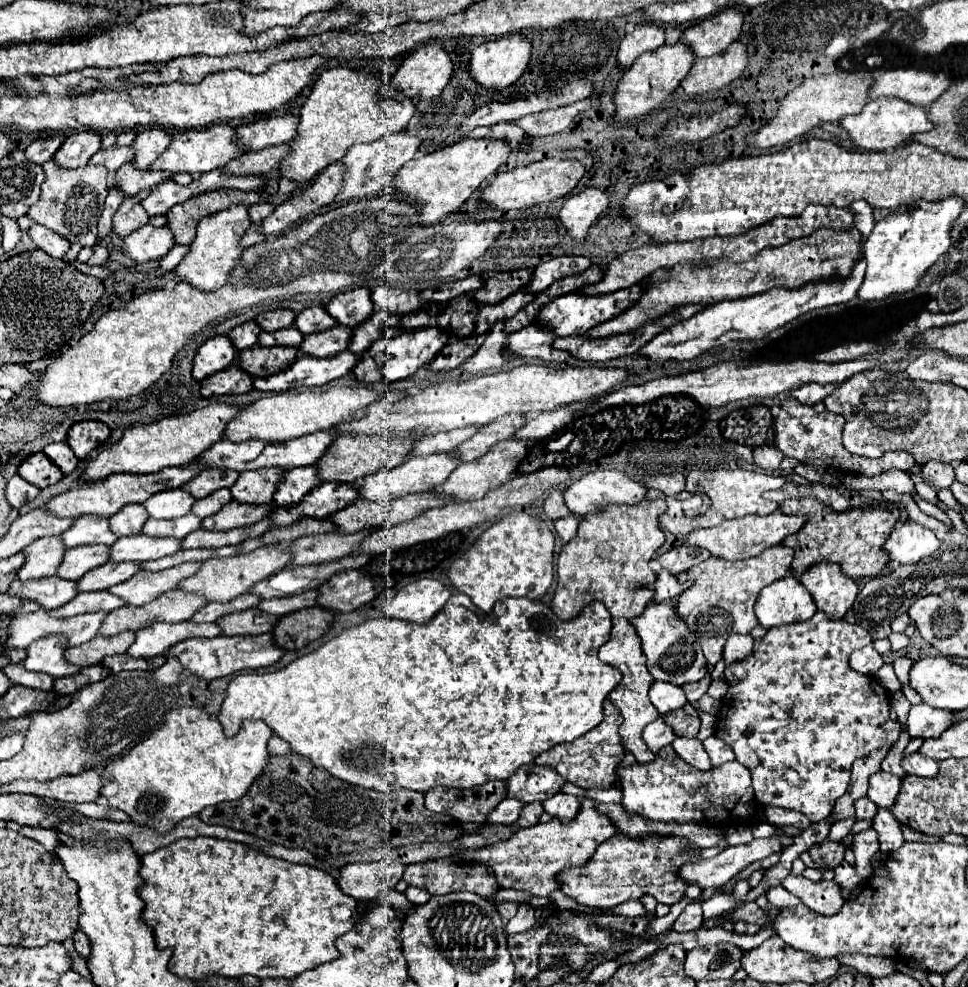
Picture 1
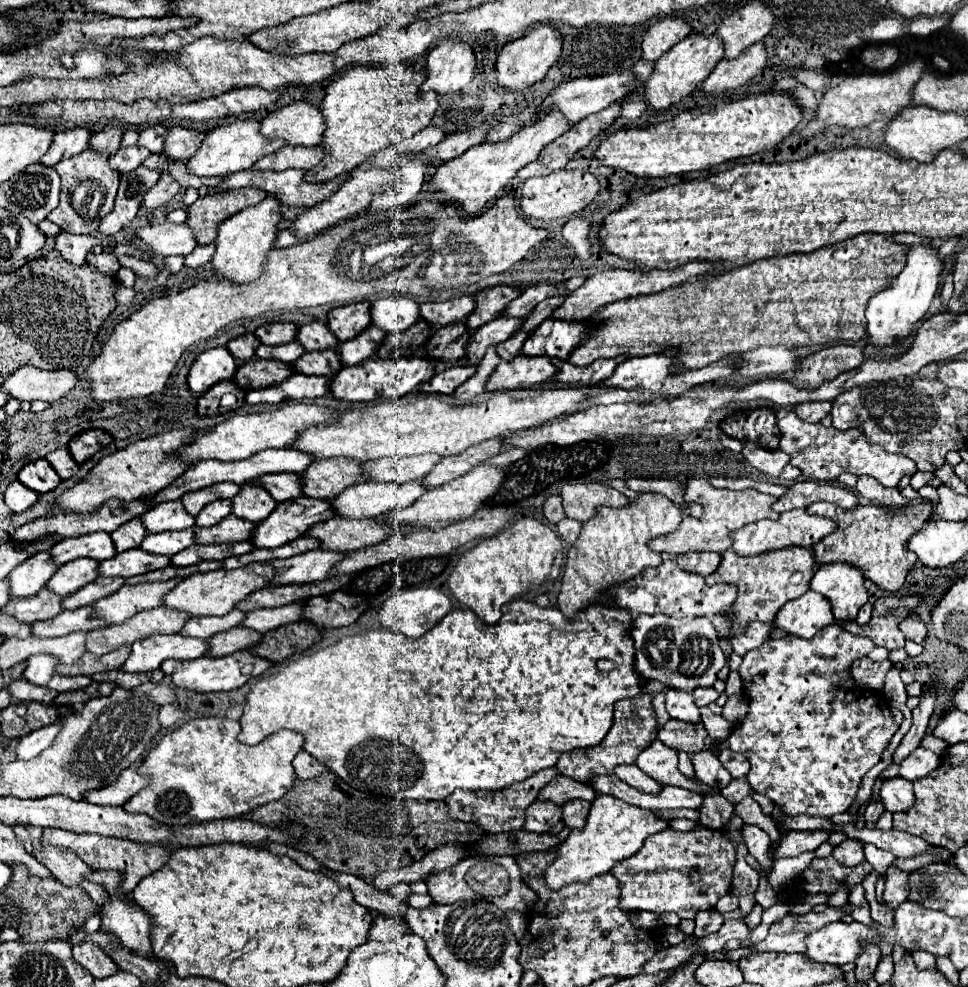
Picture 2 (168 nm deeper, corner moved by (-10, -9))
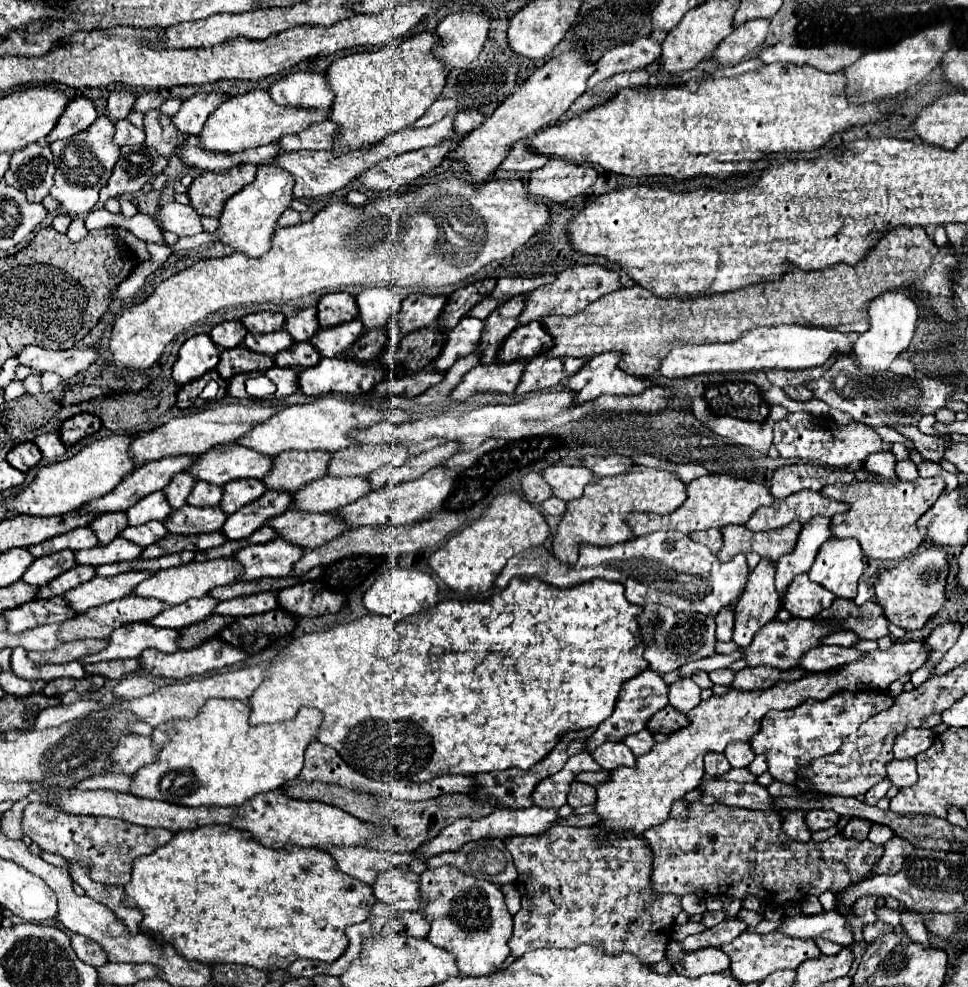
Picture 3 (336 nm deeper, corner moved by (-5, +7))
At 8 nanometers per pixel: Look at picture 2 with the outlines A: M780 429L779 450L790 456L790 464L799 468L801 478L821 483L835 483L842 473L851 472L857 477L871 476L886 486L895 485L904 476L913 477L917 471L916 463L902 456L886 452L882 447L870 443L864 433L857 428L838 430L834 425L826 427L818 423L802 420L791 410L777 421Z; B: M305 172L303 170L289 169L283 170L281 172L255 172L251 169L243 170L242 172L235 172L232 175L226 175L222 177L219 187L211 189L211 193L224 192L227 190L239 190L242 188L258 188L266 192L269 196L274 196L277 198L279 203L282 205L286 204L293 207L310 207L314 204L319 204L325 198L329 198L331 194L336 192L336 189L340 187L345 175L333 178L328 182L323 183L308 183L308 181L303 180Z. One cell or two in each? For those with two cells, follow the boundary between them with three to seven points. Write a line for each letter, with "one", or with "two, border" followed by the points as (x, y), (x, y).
A: one
B: one

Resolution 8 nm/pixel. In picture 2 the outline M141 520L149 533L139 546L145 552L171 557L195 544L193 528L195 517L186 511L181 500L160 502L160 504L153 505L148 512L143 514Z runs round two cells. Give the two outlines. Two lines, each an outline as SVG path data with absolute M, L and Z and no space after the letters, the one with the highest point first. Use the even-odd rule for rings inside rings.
M181 500L153 505L141 520L149 534L187 530L195 525L195 517L186 511Z
M193 527L187 530L147 534L139 547L148 553L171 557L178 554L178 552L188 549L188 547L192 547L192 544L195 544Z

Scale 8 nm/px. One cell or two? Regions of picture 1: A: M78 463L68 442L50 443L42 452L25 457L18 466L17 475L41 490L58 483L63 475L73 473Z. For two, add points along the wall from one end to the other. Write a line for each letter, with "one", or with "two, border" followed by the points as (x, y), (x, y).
A: two, border (42, 451), (52, 462), (63, 474)

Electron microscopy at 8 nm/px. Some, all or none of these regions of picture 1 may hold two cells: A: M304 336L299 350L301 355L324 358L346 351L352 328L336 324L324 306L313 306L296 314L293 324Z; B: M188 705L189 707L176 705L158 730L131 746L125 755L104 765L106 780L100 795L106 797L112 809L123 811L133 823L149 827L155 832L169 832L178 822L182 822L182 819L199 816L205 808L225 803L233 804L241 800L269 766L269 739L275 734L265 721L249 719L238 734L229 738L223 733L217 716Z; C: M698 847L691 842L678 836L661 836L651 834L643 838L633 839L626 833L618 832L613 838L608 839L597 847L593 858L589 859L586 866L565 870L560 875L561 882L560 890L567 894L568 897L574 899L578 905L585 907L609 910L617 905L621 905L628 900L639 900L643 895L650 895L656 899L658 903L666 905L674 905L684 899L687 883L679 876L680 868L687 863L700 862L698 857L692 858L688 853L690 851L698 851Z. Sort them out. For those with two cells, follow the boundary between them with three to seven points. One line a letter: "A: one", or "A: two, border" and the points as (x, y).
A: two, border (337, 324), (325, 330), (304, 336)
B: one
C: one

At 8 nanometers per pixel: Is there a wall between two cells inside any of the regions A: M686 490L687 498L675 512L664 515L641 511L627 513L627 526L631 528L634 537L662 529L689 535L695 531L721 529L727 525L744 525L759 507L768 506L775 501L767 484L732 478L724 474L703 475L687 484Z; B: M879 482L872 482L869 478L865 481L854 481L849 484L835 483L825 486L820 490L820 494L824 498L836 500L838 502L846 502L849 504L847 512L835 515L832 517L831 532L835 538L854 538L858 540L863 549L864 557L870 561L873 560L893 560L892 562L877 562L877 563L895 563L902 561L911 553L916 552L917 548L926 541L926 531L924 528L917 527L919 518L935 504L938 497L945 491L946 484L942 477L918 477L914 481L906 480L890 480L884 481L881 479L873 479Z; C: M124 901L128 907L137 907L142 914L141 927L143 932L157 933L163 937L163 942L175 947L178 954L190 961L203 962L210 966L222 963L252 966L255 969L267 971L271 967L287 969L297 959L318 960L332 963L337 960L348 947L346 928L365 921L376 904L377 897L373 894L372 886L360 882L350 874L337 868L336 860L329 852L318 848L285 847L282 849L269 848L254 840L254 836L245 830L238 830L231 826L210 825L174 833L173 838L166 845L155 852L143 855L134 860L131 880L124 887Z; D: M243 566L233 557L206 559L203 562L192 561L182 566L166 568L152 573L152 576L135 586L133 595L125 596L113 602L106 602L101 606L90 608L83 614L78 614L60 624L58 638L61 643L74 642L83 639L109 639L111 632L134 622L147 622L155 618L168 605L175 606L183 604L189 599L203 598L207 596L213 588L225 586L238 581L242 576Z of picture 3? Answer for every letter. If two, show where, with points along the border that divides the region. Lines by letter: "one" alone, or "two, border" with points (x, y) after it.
A: one
B: one
C: one
D: two, border (133, 595), (158, 599), (166, 606)

